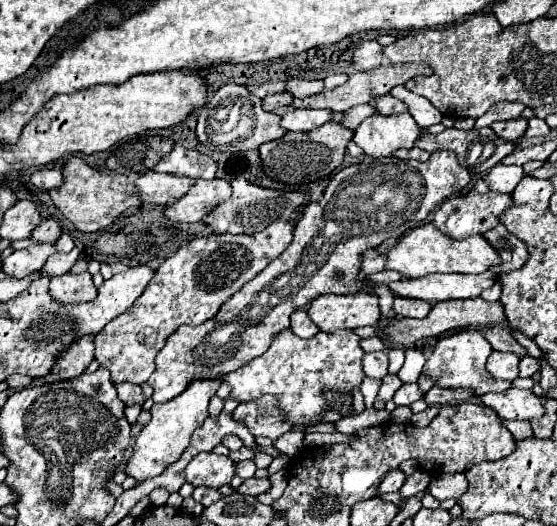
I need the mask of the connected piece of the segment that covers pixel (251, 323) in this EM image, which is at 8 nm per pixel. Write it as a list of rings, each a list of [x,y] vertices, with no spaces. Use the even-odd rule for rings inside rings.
[[[435,150],[427,162],[399,160],[399,158],[379,158],[379,160],[377,160],[377,158],[365,156],[363,162],[339,170],[339,172],[331,178],[331,182],[327,184],[327,188],[325,188],[325,192],[323,192],[323,198],[321,198],[319,202],[309,204],[309,206],[303,210],[303,218],[301,218],[301,220],[297,222],[297,226],[295,226],[295,238],[291,240],[291,244],[285,248],[285,252],[283,252],[279,258],[275,258],[257,278],[253,278],[253,280],[251,280],[249,284],[245,284],[233,298],[229,298],[229,302],[225,302],[225,304],[221,306],[221,310],[219,310],[209,322],[205,322],[205,324],[201,324],[201,326],[181,326],[177,332],[173,332],[171,338],[167,338],[167,344],[165,344],[165,346],[161,348],[161,352],[157,354],[157,368],[155,368],[155,372],[151,374],[151,378],[147,380],[147,382],[153,386],[153,396],[151,396],[153,402],[169,402],[169,400],[173,400],[173,398],[179,396],[193,380],[209,380],[209,378],[219,378],[219,380],[221,380],[225,374],[229,374],[229,372],[233,372],[233,370],[245,366],[245,362],[249,362],[249,360],[261,356],[261,354],[271,346],[275,334],[279,334],[281,330],[289,328],[289,316],[295,312],[295,308],[303,308],[309,300],[317,298],[319,294],[353,294],[353,292],[359,292],[359,290],[373,292],[373,294],[380,297],[380,310],[381,314],[383,314],[383,316],[381,316],[381,324],[387,324],[387,322],[389,322],[389,311],[392,309],[394,297],[386,284],[377,283],[371,290],[361,283],[361,280],[359,280],[359,272],[361,272],[361,256],[363,256],[363,252],[369,250],[369,248],[377,248],[379,244],[383,244],[383,242],[389,240],[389,238],[399,238],[401,234],[407,234],[411,228],[419,226],[419,224],[429,216],[431,210],[435,210],[435,208],[437,208],[443,200],[447,200],[449,196],[453,196],[453,194],[457,194],[459,190],[463,190],[469,182],[471,182],[469,170],[465,170],[465,168],[457,162],[457,156],[455,156],[453,152],[449,152],[449,150]],[[333,274],[341,274],[341,280],[343,280],[343,282],[337,282],[337,278],[333,278]]]

